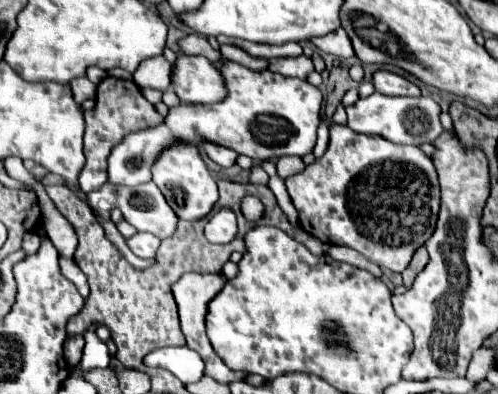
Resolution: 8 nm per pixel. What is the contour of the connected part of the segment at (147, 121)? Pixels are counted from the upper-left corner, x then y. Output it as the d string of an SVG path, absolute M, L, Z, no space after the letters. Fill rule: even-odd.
M107 76L101 80L101 84L97 86L95 108L85 110L83 116L85 116L83 152L87 158L87 162L79 174L79 186L83 192L99 190L107 182L107 156L109 156L111 148L123 140L123 136L163 124L163 116L141 94L139 86L133 80L123 80L123 78L113 78L113 76Z

